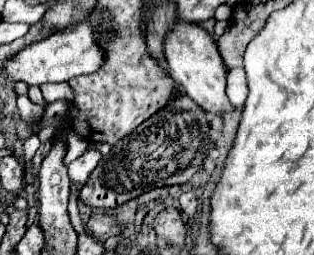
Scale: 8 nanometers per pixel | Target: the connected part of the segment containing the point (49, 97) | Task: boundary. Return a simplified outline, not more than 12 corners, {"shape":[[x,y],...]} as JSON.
{"shape":[[66,83],[42,85],[44,103],[70,101],[72,91]]}

